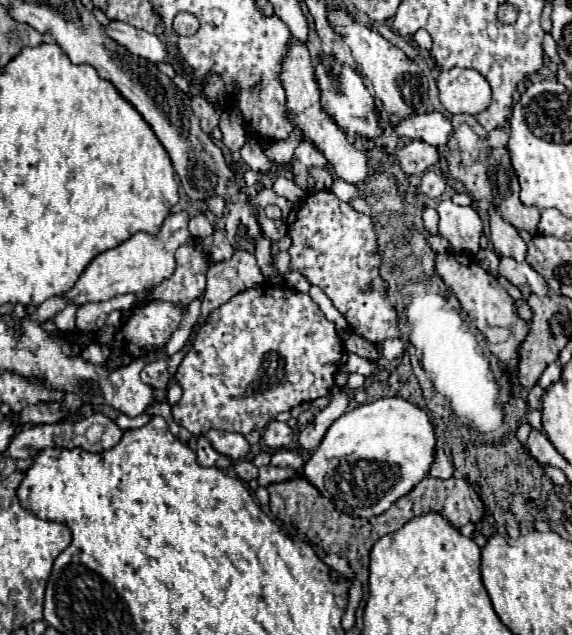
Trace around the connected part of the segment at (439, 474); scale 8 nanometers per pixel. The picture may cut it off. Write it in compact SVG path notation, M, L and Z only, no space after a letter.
M437 449L435 463L433 463L429 475L437 477L437 479L451 479L453 477L453 463L449 461L449 457L445 455L443 449Z

